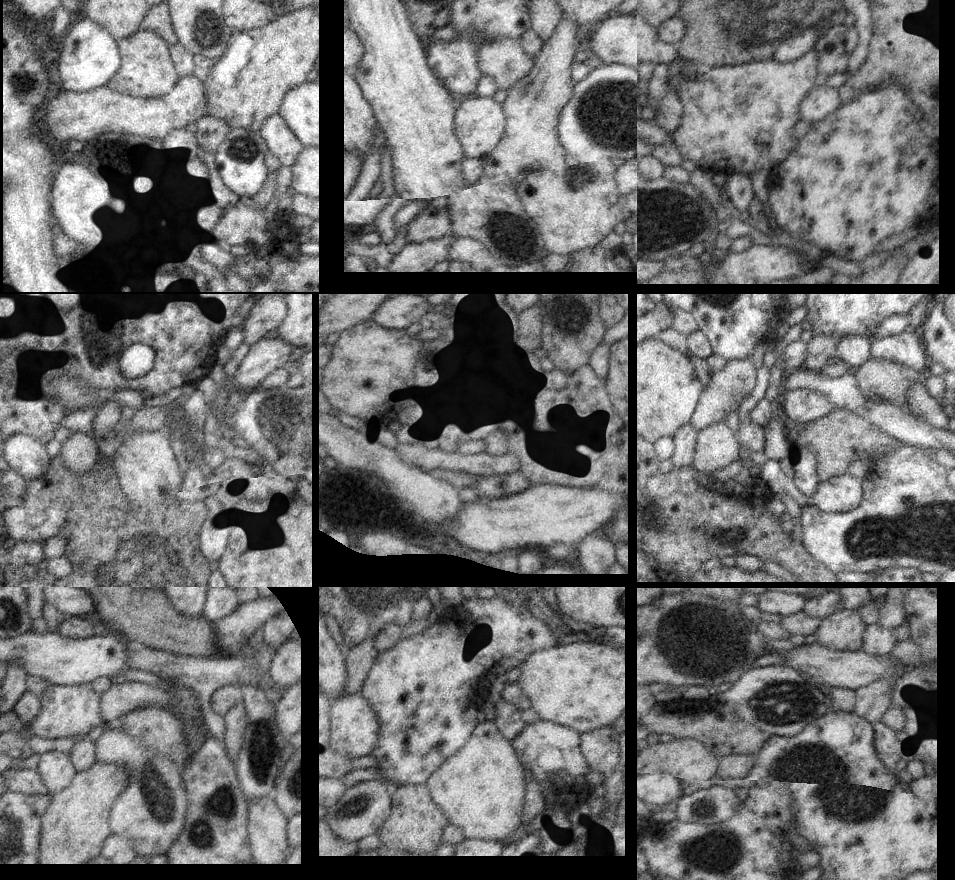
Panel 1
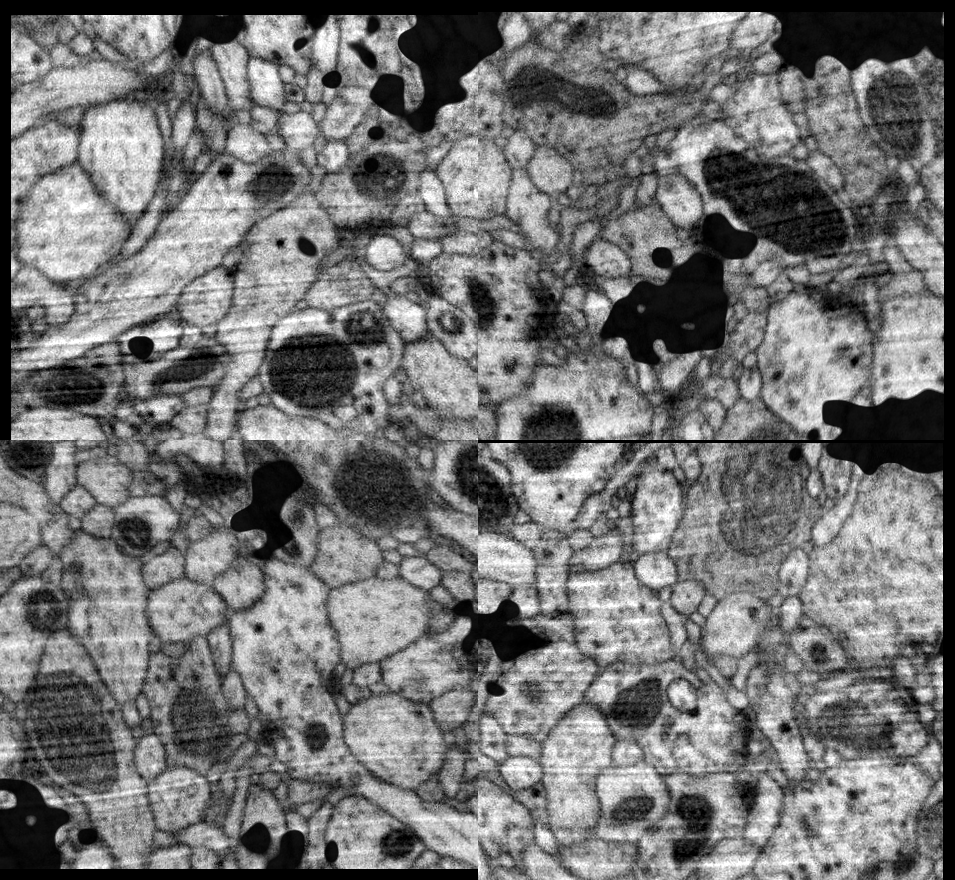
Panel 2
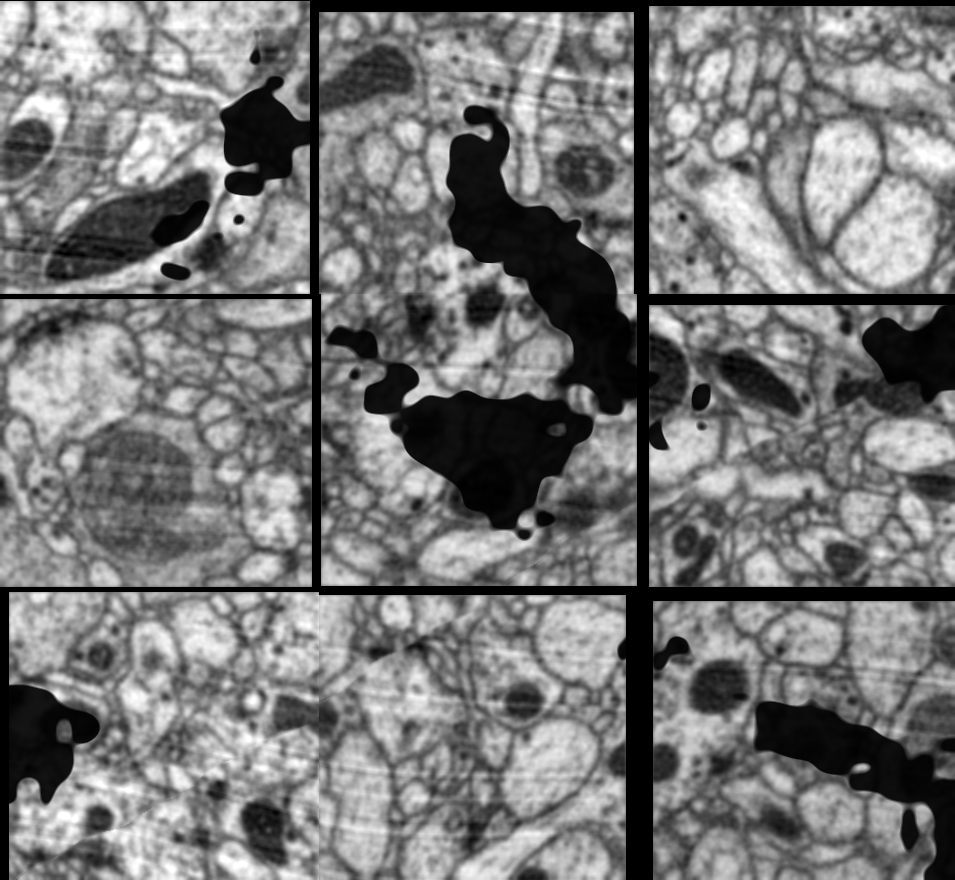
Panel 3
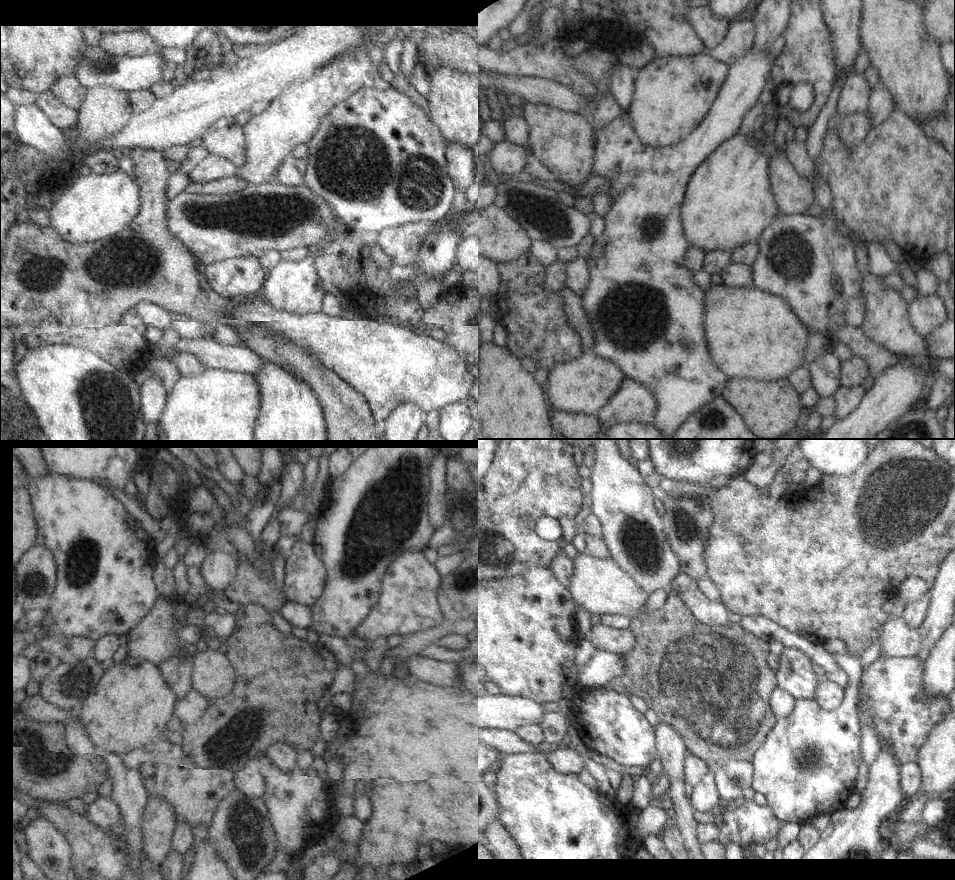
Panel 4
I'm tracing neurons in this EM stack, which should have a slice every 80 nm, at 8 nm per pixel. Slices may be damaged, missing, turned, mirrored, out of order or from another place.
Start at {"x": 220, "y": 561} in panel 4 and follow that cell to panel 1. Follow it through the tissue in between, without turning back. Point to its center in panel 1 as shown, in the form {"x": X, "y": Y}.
{"x": 800, "y": 405}

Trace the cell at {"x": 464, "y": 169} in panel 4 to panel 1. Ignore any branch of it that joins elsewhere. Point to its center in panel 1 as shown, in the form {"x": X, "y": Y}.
{"x": 660, "y": 788}

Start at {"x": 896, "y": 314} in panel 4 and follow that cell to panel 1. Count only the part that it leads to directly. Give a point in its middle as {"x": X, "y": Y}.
{"x": 842, "y": 632}

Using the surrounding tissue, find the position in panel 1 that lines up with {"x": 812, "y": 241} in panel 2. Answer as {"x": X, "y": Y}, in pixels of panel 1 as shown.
{"x": 678, "y": 206}

